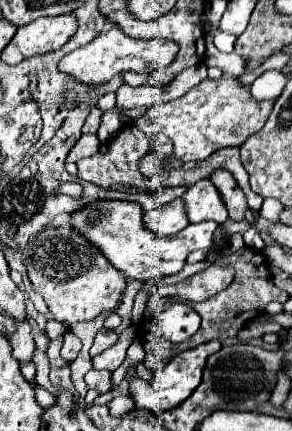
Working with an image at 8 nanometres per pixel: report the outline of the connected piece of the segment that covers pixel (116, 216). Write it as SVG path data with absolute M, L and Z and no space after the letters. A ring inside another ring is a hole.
M95 202L89 208L75 212L71 218L71 226L77 228L87 240L97 244L101 252L109 258L109 262L121 270L129 280L151 280L163 278L181 272L187 264L187 256L193 250L209 250L213 232L219 224L201 222L189 224L177 236L159 238L155 232L149 232L143 226L143 210L135 202Z

